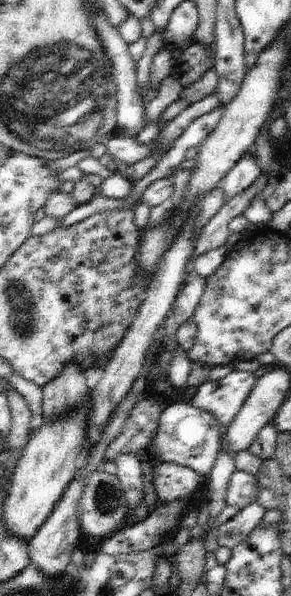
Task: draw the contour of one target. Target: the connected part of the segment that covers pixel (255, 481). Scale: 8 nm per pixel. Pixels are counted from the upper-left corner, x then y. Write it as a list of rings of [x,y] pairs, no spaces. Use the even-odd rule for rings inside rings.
[[[236,470],[227,490],[227,504],[244,509],[257,502],[261,496],[259,481],[258,475]]]

